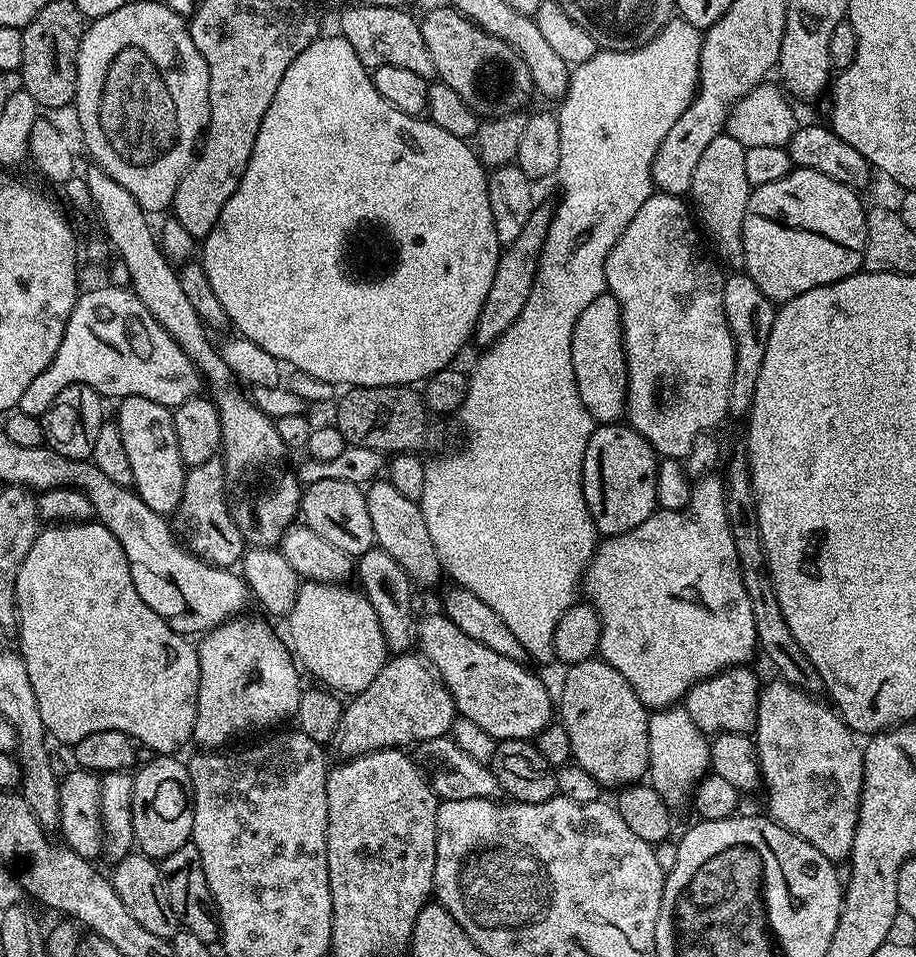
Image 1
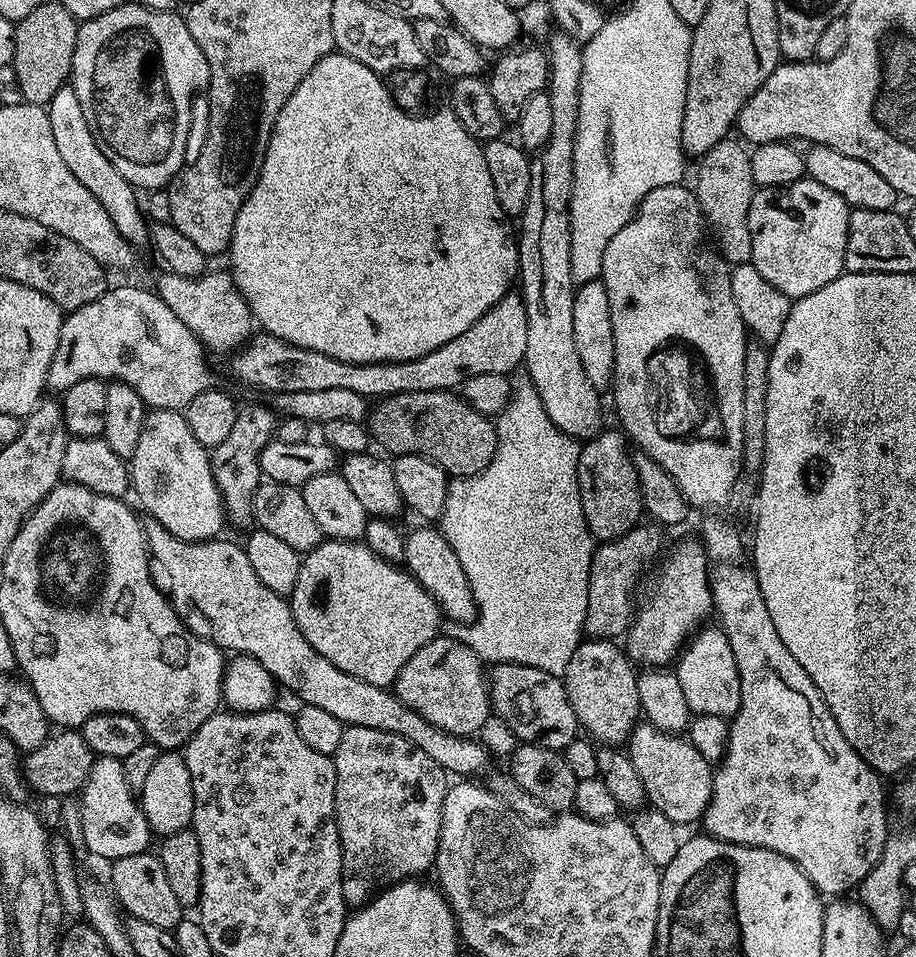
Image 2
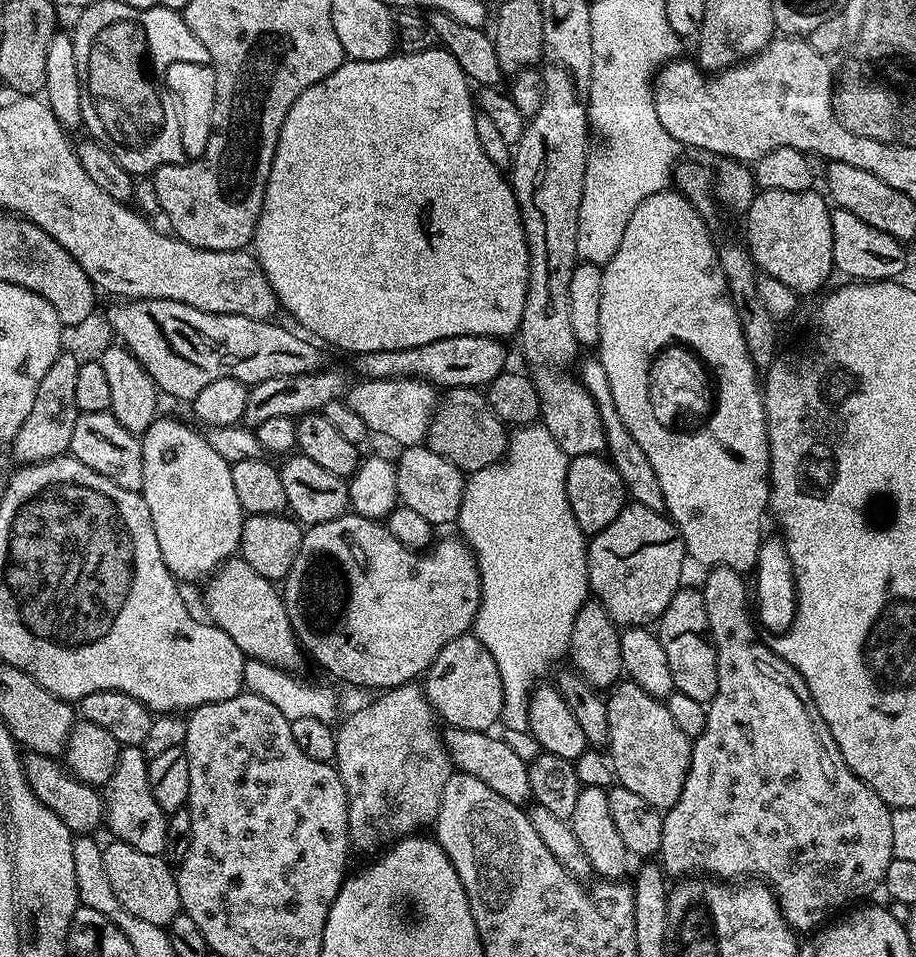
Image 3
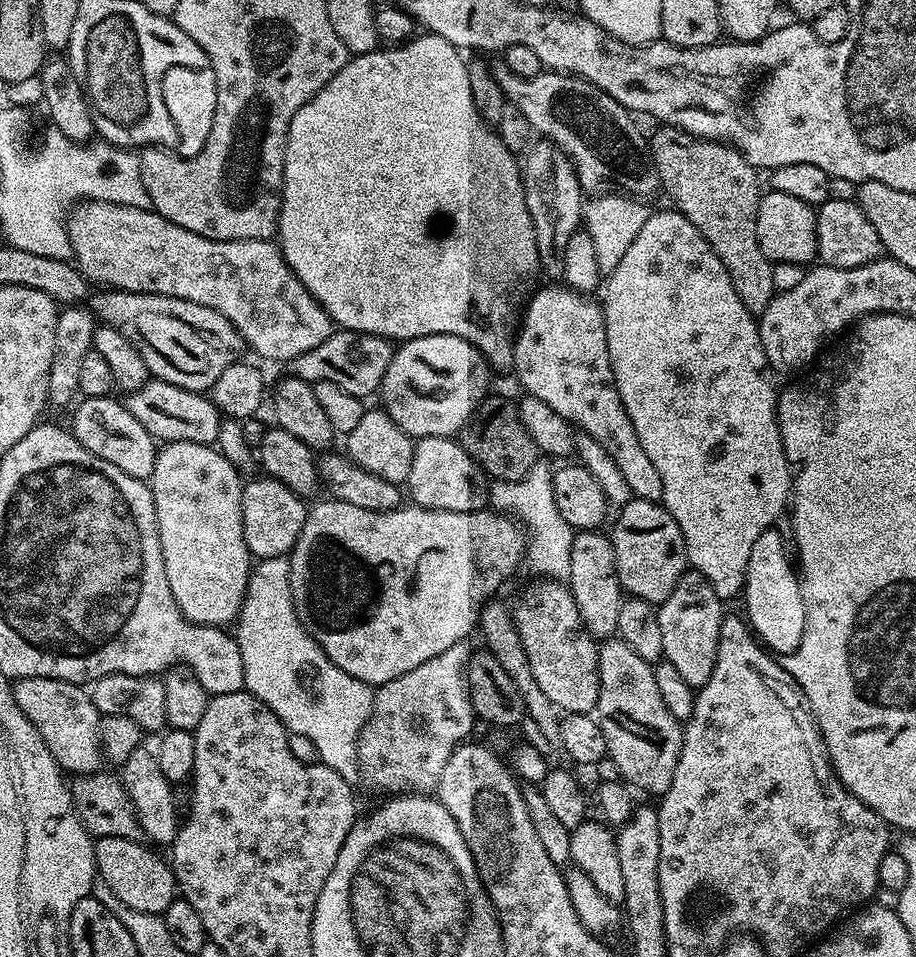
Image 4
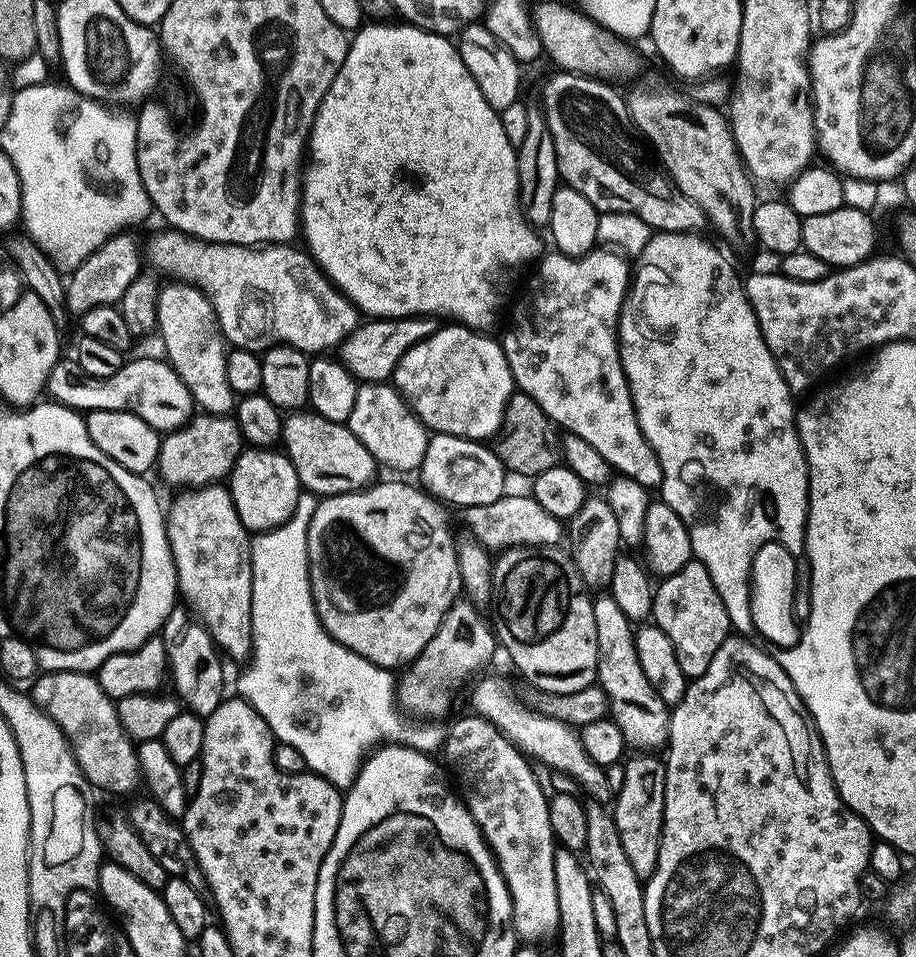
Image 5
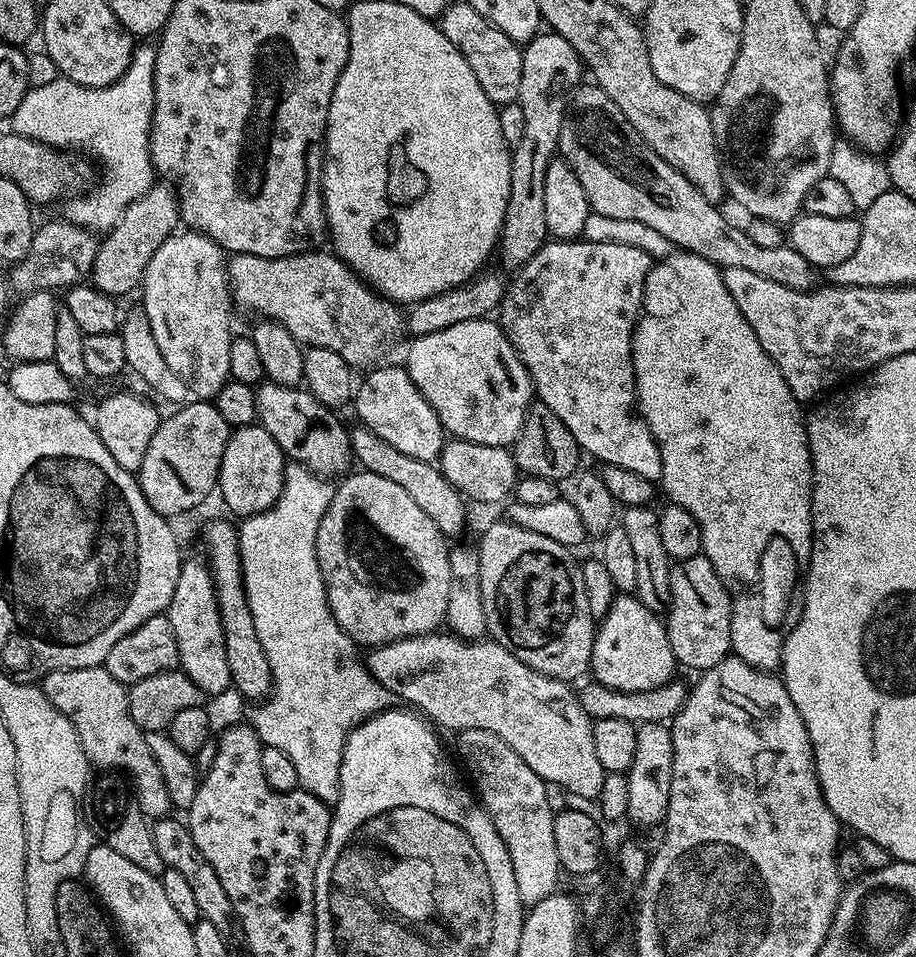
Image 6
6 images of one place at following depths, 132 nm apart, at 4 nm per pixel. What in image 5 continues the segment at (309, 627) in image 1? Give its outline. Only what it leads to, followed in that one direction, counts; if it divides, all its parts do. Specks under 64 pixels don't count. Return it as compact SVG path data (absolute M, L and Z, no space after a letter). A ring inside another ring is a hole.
M392 478L385 484L373 483L360 492L347 492L337 496L323 497L317 503L314 510L314 518L310 518L308 527L308 577L310 578L310 590L314 598L314 606L322 626L342 646L354 650L362 658L374 662L374 666L389 670L400 670L412 663L422 654L426 642L434 638L438 626L446 618L446 614L452 609L452 605L461 599L462 589L460 586L460 571L458 570L457 541L452 541L452 528L448 525L448 516L445 505L441 501L431 497L427 492L421 490L415 483L403 484L403 479ZM505 494L498 502L490 502L490 506L474 506L467 509L466 516L473 534L476 535L473 536L475 543L489 550L556 546L561 543L560 536L562 540L562 522L554 518L550 510L542 510L542 506L538 506L538 502L530 494Z

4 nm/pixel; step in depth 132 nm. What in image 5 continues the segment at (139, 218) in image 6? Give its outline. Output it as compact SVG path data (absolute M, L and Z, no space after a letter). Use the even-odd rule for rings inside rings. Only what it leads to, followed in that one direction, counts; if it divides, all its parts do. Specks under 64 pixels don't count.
M117 234L111 236L82 266L74 269L66 280L64 289L64 307L73 317L84 316L98 306L119 305L120 299L126 294L128 287L136 281L142 272L142 252L136 249L136 244L131 240L131 235Z

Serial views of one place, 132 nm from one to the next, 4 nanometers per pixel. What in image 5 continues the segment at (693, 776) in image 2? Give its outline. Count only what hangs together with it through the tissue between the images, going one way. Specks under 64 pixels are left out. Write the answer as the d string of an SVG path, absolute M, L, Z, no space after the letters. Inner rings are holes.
M610 594L593 599L594 626L598 626L598 686L608 699L610 719L622 730L625 745L632 750L660 750L668 742L669 705L656 696L642 662L638 662L636 634L633 621L622 614L618 602Z

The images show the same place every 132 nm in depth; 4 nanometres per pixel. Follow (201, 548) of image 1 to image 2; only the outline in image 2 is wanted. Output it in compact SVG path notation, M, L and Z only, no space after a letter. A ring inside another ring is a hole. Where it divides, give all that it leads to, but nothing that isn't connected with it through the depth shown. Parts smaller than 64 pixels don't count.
M248 404L237 411L230 434L216 448L211 449L213 480L220 491L226 520L229 525L248 530L253 527L252 502L256 487L262 483L260 475L260 452L273 439L278 416L264 404Z

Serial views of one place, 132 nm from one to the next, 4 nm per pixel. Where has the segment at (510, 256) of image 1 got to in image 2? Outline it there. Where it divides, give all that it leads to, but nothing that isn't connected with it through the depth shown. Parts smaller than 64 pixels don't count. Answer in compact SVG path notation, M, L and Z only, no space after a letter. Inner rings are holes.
M510 290L490 306L486 314L470 326L470 330L462 330L458 338L450 338L446 346L438 346L438 350L430 350L430 354L417 360L381 364L342 362L328 354L318 354L316 350L287 344L269 332L261 331L231 357L232 372L242 383L262 388L269 394L298 390L350 390L366 398L383 398L407 392L456 390L472 376L510 374L514 368L519 369L526 354L526 324L526 306L521 297Z

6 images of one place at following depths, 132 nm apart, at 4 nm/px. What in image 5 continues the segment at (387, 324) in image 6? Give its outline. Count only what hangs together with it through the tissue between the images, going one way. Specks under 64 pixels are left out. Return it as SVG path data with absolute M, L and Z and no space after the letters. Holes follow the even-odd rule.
M163 230L164 232L156 232L148 240L148 252L146 248L146 264L153 268L156 272L161 272L169 281L179 282L181 284L189 284L193 288L197 288L199 292L203 292L205 298L212 303L212 309L216 315L216 321L220 323L220 331L224 333L227 343L233 349L245 348L247 352L255 352L263 354L270 348L276 347L278 344L289 344L292 348L297 348L299 352L305 354L324 354L327 348L335 349L350 333L355 330L356 325L361 323L362 316L354 305L352 305L340 291L336 289L336 285L325 276L324 271L316 265L315 260L308 255L307 251L300 252L296 246L288 244L270 244L267 246L249 246L246 244L212 244L209 240L199 240L193 236L187 236L184 232L175 230Z

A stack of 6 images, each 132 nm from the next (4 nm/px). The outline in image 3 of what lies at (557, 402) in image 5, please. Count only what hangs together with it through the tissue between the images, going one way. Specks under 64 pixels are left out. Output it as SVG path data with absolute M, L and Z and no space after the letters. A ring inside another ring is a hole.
M592 358L592 360L586 361L581 366L578 380L584 385L590 397L597 404L598 413L600 413L602 418L602 426L605 427L607 459L612 461L614 470L618 470L618 474L624 483L624 489L628 491L629 497L637 504L650 506L650 510L664 512L662 485L658 482L658 474L654 474L654 466L650 466L642 446L638 446L638 442L634 442L634 438L630 434L630 430L626 430L622 418L618 418L618 410L612 408L614 406L614 398L610 394L610 382L606 379L606 370L602 370L602 362L599 358Z

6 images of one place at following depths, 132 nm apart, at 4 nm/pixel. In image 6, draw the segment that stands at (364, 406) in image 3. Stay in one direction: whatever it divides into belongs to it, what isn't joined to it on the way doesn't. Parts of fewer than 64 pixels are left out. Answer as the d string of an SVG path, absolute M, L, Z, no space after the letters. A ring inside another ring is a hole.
M485 318L483 320L459 320L454 326L446 326L442 330L434 330L426 332L415 337L416 341L408 348L408 361L406 367L408 376L414 382L414 386L418 386L418 390L422 394L422 398L426 398L426 402L430 402L430 406L438 414L438 418L442 422L445 433L449 437L457 440L469 440L470 442L478 442L482 446L498 446L499 448L508 448L515 444L518 434L522 430L524 420L528 417L528 409L534 403L534 389L532 379L526 370L526 366L520 361L520 354L515 346L508 340L508 335L504 333L503 328L495 319Z

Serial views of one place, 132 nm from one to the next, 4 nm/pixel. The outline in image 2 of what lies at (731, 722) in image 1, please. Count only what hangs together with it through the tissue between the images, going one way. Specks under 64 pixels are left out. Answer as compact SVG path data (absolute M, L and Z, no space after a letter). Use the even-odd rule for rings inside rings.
M720 626L708 627L701 627L681 648L674 661L674 671L686 697L686 706L690 706L693 714L731 718L742 702L738 662L734 662L734 650L730 650L730 642L723 629Z

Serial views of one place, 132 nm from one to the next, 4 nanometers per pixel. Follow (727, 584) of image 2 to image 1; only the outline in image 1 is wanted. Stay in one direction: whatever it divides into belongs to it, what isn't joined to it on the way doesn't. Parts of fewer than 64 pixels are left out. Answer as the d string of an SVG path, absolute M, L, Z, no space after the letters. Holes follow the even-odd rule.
M773 678L768 684L765 683L760 690L758 698L758 714L756 715L756 726L754 729L754 743L756 745L756 761L760 763L760 779L762 781L762 792L768 795L767 815L776 823L782 825L786 830L790 830L794 834L798 834L798 838L802 838L806 842L810 842L810 846L814 846L814 850L818 850L826 856L828 860L833 862L847 861L852 855L852 843L854 842L854 830L856 829L856 819L858 818L858 810L860 809L860 791L862 790L862 782L864 781L864 749L861 741L854 735L851 728L840 719L839 715L827 703L819 704L817 697L810 692L804 692L800 688L796 688L792 684L781 678Z

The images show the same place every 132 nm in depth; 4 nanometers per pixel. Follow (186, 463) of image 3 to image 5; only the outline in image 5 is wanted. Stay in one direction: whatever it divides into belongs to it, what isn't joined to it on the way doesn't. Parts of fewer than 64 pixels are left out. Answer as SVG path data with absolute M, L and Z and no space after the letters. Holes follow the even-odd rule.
M219 483L192 486L166 508L168 545L176 567L176 586L183 603L208 629L212 643L229 661L247 661L252 655L252 540L234 510L232 495Z

